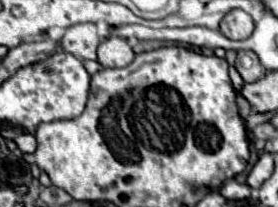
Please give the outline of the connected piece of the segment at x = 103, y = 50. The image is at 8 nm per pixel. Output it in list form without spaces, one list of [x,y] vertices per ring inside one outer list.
[[[112,36],[108,40],[104,40],[98,46],[98,62],[104,68],[120,68],[120,66],[128,66],[134,60],[134,50],[128,44],[128,40]]]

